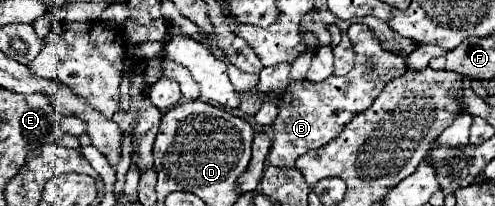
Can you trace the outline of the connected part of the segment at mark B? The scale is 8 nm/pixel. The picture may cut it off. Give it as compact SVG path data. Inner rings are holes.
M360 23L350 25L348 29L350 41L354 41L354 53L356 53L356 63L352 71L344 77L330 75L322 83L292 83L284 93L278 97L264 97L256 95L256 89L250 91L250 95L258 97L260 101L272 101L278 105L280 113L272 125L274 133L274 143L270 151L270 163L276 167L292 167L296 159L312 149L320 149L332 139L340 135L340 131L352 121L354 115L366 111L374 99L380 95L384 85L396 77L402 77L408 71L406 59L400 55L394 55L390 51L384 51L376 39L376 35ZM370 59L374 63L374 71L366 73L364 71L364 61Z

